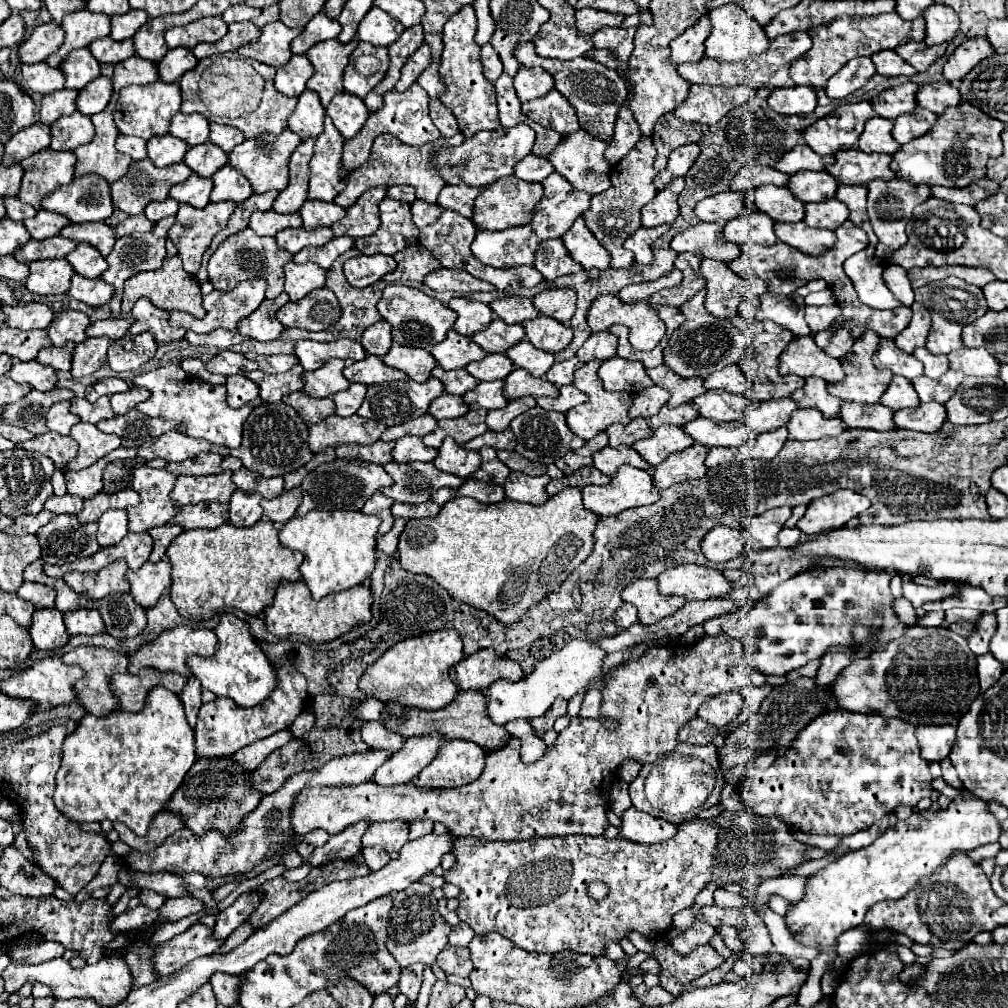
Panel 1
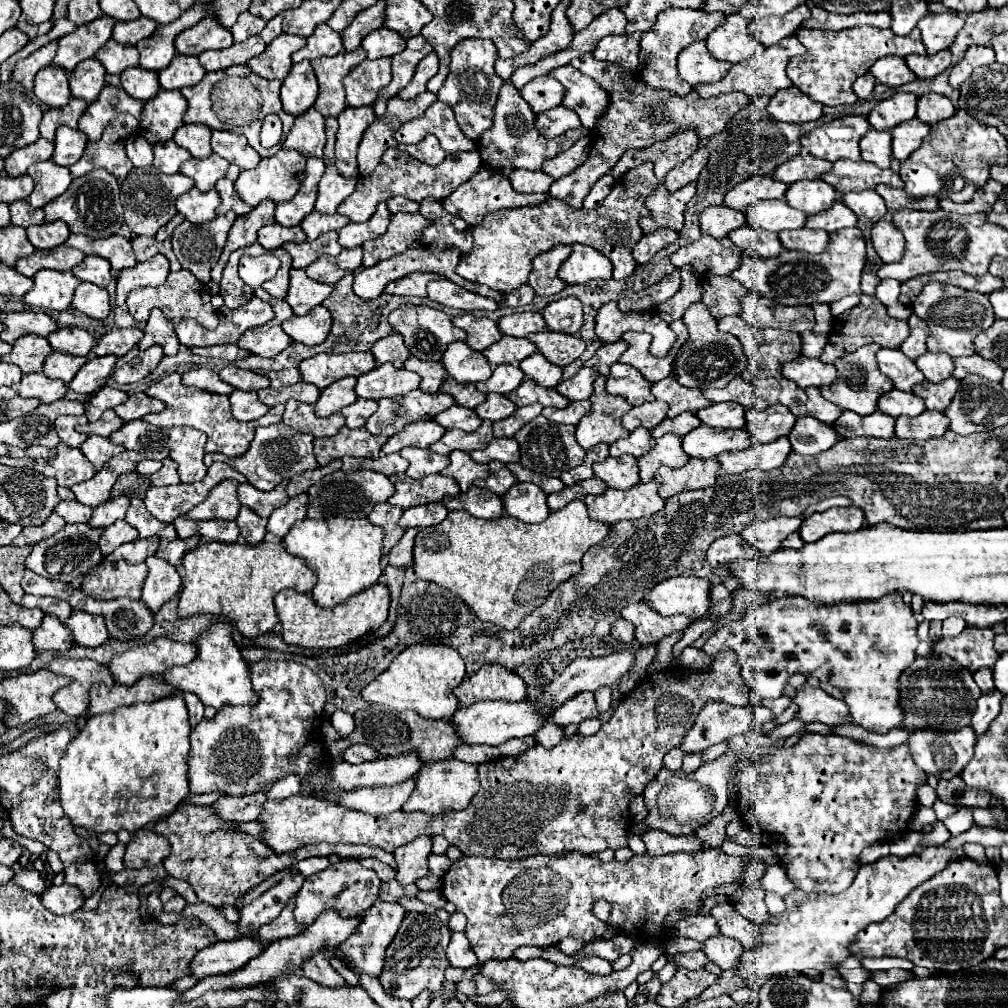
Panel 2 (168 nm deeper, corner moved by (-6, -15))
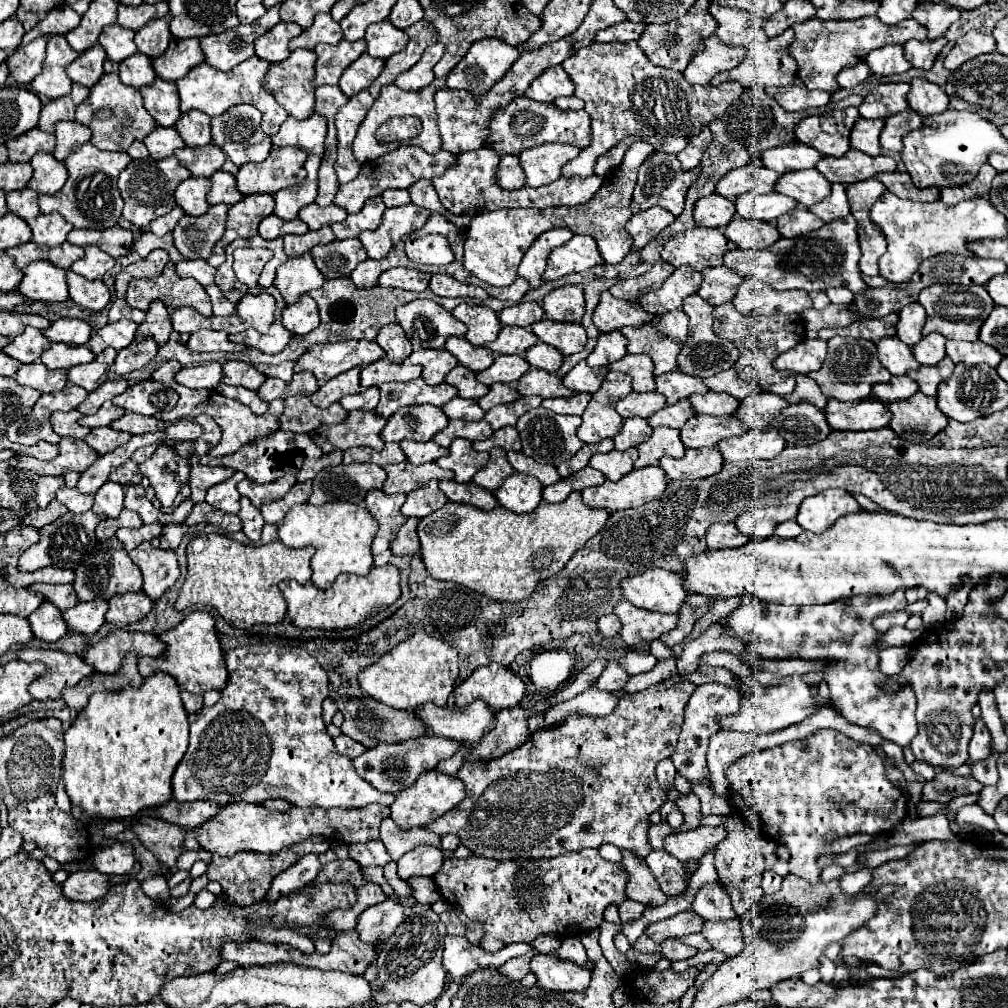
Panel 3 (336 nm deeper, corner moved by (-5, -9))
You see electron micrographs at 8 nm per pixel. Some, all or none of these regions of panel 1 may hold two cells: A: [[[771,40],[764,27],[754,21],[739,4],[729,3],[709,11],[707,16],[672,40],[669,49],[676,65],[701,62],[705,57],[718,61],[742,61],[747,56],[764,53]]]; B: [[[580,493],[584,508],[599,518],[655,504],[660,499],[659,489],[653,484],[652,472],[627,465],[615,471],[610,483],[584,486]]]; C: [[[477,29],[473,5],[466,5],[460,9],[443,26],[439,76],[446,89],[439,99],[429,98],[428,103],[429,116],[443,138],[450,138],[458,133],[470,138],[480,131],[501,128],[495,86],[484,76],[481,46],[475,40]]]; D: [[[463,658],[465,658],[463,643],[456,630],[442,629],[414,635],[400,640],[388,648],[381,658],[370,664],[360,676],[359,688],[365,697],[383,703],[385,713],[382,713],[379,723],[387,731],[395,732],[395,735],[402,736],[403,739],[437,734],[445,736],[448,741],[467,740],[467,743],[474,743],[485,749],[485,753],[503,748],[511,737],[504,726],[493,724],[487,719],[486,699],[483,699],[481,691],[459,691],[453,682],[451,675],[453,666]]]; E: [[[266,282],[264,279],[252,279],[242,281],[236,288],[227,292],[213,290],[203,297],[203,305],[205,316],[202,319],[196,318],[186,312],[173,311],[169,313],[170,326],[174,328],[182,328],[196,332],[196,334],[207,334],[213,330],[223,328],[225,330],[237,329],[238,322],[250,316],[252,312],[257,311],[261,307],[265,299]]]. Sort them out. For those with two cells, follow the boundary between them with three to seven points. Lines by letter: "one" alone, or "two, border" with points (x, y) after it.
A: two, border (708, 15), (710, 28), (703, 42), (705, 56)
B: one
C: two, border (439, 98), (453, 115), (460, 132)
D: two, border (459, 691), (445, 706), (429, 710), (409, 707), (397, 699), (389, 699), (383, 703)
E: one

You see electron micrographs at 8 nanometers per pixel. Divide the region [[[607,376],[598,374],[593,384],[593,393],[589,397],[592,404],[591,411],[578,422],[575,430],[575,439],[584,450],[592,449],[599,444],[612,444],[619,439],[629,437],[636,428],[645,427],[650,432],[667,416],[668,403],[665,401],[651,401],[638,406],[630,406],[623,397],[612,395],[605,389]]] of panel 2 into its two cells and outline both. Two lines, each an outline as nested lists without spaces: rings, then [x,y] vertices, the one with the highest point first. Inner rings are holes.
[[[598,374],[589,397],[591,411],[578,422],[575,439],[584,450],[599,444],[612,444],[629,437],[630,432],[622,425],[622,416],[632,410],[623,397],[612,395],[605,389],[607,376]]]
[[[665,401],[645,402],[642,405],[632,406],[632,410],[622,416],[622,425],[631,432],[639,427],[645,427],[652,432],[664,420],[668,411],[669,405]]]

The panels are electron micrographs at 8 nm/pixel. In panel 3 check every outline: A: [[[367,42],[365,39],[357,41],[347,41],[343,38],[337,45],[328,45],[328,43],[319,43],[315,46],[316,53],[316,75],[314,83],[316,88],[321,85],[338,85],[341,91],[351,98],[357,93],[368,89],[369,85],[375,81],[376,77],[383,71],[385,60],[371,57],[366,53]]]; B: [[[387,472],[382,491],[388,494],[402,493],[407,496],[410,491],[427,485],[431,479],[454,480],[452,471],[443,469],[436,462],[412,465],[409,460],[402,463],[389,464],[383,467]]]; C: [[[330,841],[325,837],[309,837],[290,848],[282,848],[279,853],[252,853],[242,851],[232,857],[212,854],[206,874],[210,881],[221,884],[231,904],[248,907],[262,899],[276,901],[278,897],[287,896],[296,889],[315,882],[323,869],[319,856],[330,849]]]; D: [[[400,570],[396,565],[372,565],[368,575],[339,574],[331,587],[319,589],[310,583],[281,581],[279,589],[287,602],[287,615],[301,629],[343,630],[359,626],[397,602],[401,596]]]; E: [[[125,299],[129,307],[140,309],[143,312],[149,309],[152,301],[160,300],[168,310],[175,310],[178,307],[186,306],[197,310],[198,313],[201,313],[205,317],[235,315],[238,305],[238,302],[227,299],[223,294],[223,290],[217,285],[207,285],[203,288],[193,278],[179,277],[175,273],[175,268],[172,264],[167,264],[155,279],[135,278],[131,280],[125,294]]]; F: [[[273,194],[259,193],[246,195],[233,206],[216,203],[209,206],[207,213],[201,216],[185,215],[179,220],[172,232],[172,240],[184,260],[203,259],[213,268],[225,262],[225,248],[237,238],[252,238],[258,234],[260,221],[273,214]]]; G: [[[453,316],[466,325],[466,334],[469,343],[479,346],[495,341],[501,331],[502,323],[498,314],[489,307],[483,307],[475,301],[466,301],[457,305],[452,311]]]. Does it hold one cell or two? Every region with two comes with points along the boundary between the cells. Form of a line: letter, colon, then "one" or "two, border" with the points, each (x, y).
A: two, border (365, 53), (363, 52), (340, 75), (338, 84)
B: one
C: two, border (318, 856), (315, 853), (308, 853), (283, 870), (270, 883), (265, 897)
D: one
E: two, border (204, 287), (210, 301), (214, 315)
F: two, border (229, 206), (225, 217), (224, 233), (214, 244), (215, 246), (205, 259)
G: one

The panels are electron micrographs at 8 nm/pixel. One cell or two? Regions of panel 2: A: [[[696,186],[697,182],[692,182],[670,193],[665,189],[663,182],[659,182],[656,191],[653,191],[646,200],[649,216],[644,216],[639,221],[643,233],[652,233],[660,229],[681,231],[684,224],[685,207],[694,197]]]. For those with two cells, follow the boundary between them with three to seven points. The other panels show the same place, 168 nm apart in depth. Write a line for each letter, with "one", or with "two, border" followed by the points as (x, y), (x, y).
A: one

